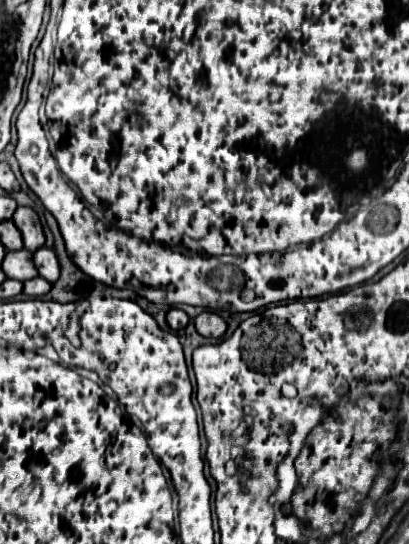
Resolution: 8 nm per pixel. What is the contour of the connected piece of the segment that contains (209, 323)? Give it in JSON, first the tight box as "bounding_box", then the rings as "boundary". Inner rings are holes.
{"bounding_box":[194,312,226,338],"boundary":[[[202,312],[194,318],[196,332],[206,338],[220,338],[226,332],[226,322],[216,312]]]}

